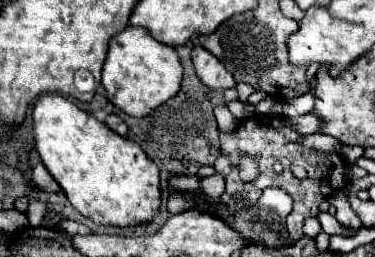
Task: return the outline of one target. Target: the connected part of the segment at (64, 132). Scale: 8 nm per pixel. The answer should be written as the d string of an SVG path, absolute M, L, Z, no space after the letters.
M43 95L35 103L33 129L37 153L83 217L113 227L145 225L157 217L161 205L159 169L139 143L117 135L63 95Z

